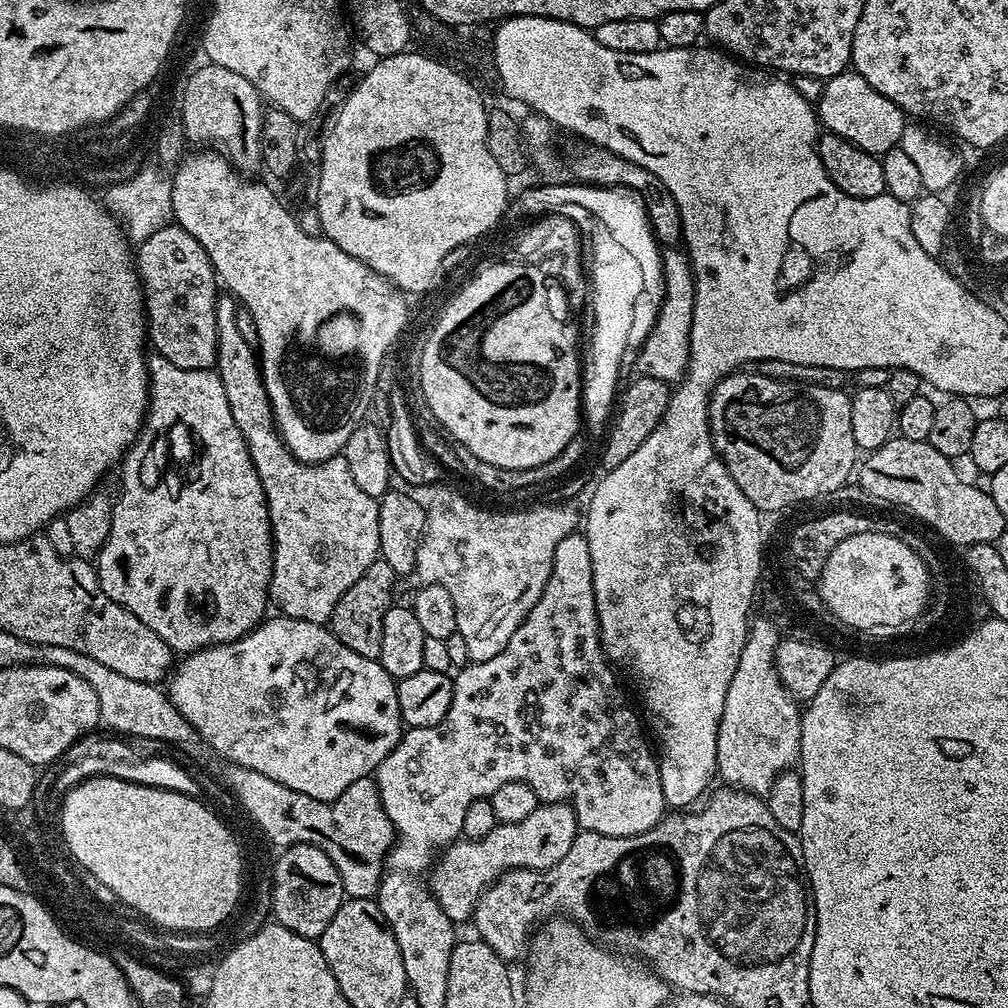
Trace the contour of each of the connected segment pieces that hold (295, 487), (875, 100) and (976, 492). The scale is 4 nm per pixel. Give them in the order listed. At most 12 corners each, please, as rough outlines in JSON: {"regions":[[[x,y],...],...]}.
{"regions":[[[231,295],[215,371],[272,523],[268,594],[331,621],[378,559],[377,497],[343,454],[292,456]],[[855,70],[826,81],[818,120],[881,157],[906,114]],[[887,440],[860,488],[952,544],[996,544],[1006,518],[927,440]]]}

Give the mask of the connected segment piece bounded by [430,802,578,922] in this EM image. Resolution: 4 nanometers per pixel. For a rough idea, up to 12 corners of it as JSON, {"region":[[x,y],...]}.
{"region":[[537,803],[522,822],[447,845],[431,894],[471,921],[510,868],[547,870],[577,831],[570,804]]}

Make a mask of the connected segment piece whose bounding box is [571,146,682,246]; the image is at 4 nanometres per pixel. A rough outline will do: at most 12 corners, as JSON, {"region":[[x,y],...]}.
{"region":[[580,146],[573,181],[646,201],[652,233],[681,243],[680,211],[650,170],[609,148]]}

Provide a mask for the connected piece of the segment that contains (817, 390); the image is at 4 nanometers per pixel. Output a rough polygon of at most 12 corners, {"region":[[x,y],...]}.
{"region":[[737,370],[712,444],[761,513],[836,492],[851,395]]}

